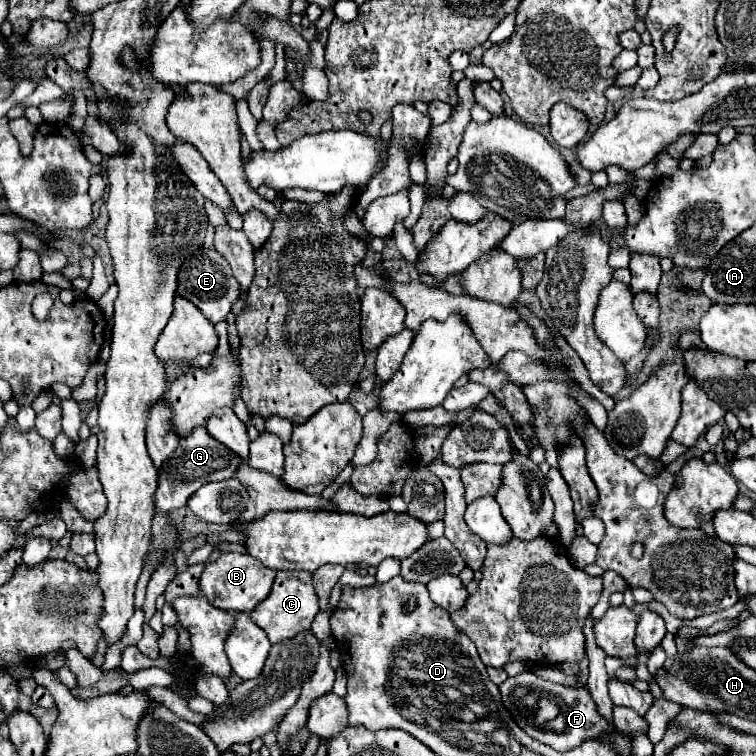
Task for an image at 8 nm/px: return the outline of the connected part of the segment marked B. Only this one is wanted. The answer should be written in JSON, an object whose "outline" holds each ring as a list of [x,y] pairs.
{"outline":[[[224,552],[216,560],[208,562],[200,576],[200,592],[206,600],[226,612],[252,612],[268,594],[274,584],[276,572],[272,568],[262,568],[258,560],[246,554]]]}

